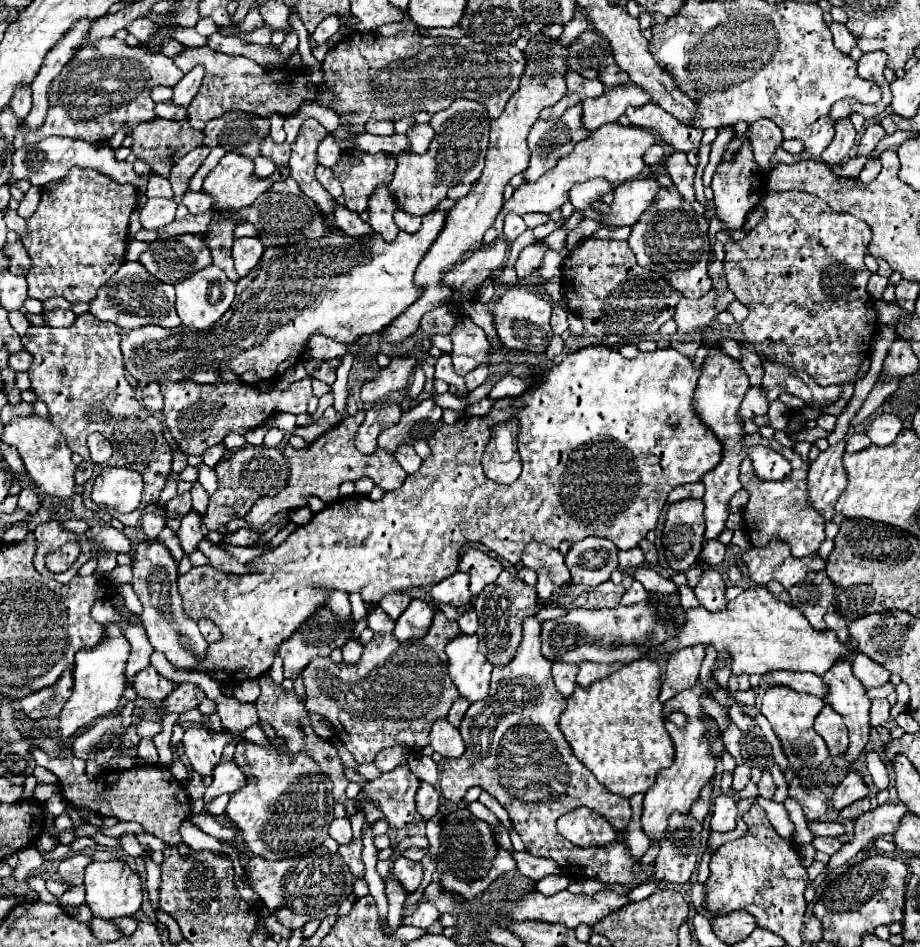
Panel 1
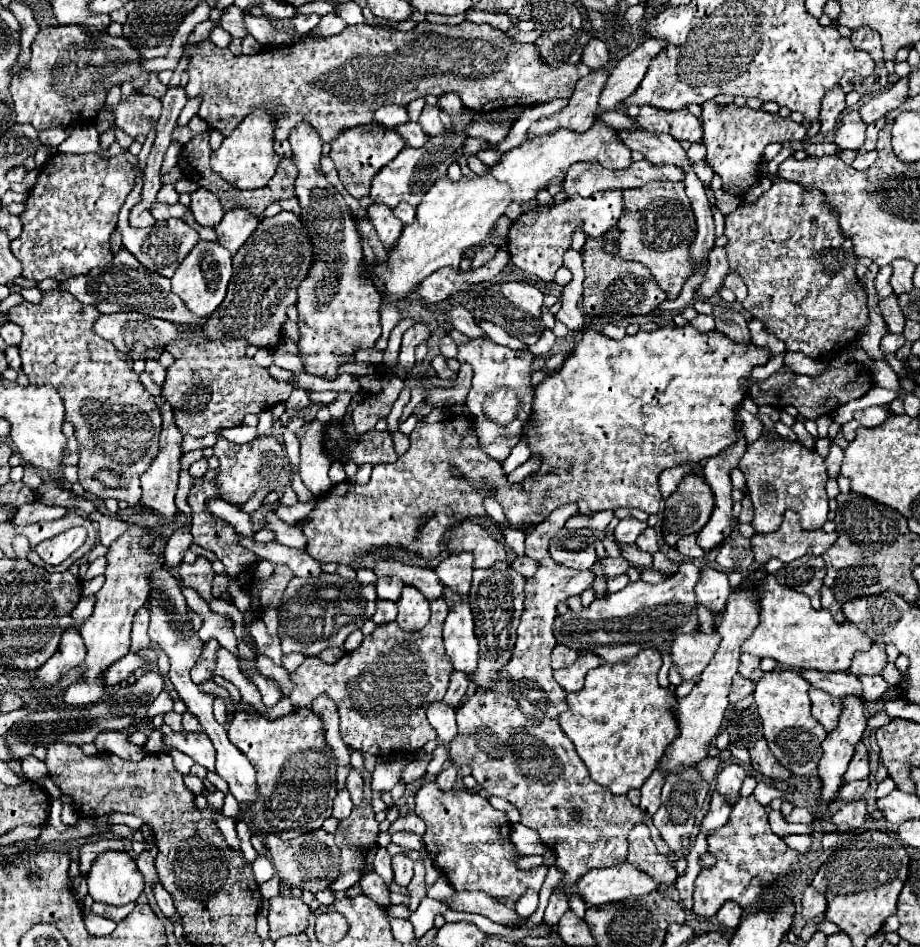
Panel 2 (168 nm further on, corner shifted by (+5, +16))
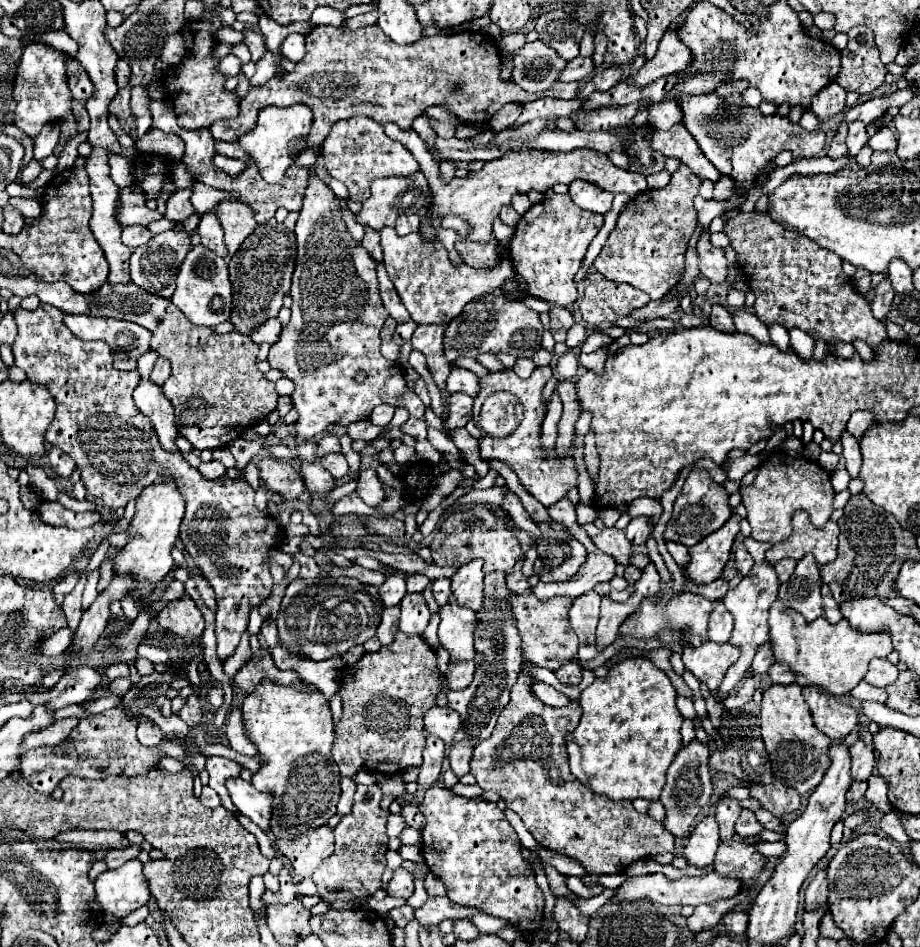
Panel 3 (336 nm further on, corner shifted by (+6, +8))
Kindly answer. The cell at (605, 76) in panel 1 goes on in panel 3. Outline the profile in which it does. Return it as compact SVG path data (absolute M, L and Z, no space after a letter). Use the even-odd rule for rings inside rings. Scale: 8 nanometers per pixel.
M577 56L577 58L573 58L571 62L567 62L567 66L561 70L559 80L561 80L561 82L577 82L577 80L589 78L593 72L595 72L593 60L591 60L591 58L581 58L581 56Z

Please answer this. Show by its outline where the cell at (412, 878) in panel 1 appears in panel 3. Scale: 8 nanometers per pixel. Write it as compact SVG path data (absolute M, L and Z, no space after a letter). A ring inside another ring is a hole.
M397 868L393 878L389 880L389 884L385 886L385 892L387 892L387 896L407 900L413 894L413 878L411 878L411 874L407 870L403 870L403 868Z

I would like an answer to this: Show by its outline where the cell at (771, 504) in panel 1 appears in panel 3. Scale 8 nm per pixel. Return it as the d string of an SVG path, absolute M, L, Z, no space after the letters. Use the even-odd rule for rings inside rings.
M782 451L771 455L771 462L765 462L759 466L755 482L751 486L741 488L741 502L747 508L747 520L753 528L753 538L759 542L781 542L785 540L793 526L791 516L797 510L805 510L811 516L811 522L821 528L833 514L833 498L835 490L831 486L831 476L825 472L817 462L803 462L801 466L785 464L783 459L789 456ZM781 460L781 464L778 464Z

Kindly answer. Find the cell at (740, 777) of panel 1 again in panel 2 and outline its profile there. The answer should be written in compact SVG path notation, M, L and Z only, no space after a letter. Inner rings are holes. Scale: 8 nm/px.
M726 764L720 774L716 776L716 790L728 798L730 804L738 800L738 790L742 786L742 780L746 778L746 770L740 764Z

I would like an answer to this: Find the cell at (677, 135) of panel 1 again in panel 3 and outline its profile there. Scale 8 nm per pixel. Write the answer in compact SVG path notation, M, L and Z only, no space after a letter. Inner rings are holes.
M675 124L667 132L655 130L651 148L661 152L663 156L681 160L685 166L689 166L693 170L695 176L699 176L703 180L717 182L721 178L717 168L713 168L713 164L709 164L709 160L705 160L705 154L701 152L701 148L697 148L697 142L687 132L687 128L683 128L683 124Z

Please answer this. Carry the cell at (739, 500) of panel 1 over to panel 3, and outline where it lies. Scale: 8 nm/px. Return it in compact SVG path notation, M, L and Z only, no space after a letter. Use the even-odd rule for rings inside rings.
M745 454L745 456L741 456L741 458L731 460L731 466L729 466L729 480L739 482L749 470L757 468L759 464L761 464L761 458L759 458L759 456L751 456L751 454Z

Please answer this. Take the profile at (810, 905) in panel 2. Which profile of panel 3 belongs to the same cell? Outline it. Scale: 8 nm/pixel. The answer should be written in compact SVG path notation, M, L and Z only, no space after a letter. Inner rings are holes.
M819 870L819 872L813 876L813 880L809 882L807 890L805 890L805 902L807 902L805 908L813 910L813 908L817 908L817 906L821 906L821 904L827 904L827 902L825 902L827 884L829 884L829 882L827 882L827 876L825 876L825 870Z

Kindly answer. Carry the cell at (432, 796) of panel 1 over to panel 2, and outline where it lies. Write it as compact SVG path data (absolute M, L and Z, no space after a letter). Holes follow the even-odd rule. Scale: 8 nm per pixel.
M426 782L416 792L416 816L426 824L424 844L432 862L450 880L458 892L486 892L494 898L518 900L528 888L540 890L548 874L546 866L522 872L514 864L516 848L510 842L510 822L504 812L492 808L488 800L476 792L450 790L440 792L436 782Z

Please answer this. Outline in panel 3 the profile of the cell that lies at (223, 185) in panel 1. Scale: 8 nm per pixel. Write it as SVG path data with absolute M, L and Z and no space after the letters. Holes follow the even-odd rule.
M293 104L293 106L285 106L285 108L269 106L269 108L259 112L259 120L257 120L255 130L241 136L237 144L247 154L253 156L253 162L257 164L265 182L279 182L285 176L285 172L289 168L289 162L305 150L305 140L309 136L311 122L313 122L313 112L305 104ZM291 140L299 140L297 152L289 152L289 142Z

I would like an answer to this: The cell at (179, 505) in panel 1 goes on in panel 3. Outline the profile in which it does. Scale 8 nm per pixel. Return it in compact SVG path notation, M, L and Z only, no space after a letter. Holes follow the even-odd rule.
M211 460L211 462L205 462L199 466L199 472L205 476L205 478L221 478L227 474L227 468L217 462L217 460Z

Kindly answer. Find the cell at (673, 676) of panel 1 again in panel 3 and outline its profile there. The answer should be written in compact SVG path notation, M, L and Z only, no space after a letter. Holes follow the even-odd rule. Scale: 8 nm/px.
M709 640L699 648L687 646L683 650L683 662L687 670L691 670L701 682L715 690L721 684L721 676L725 676L727 668L737 662L739 654L741 648L733 644L715 644Z

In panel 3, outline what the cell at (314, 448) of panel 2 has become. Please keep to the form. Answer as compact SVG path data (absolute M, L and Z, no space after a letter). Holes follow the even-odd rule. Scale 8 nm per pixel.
M315 174L309 178L309 186L305 190L303 208L299 212L299 220L295 226L295 238L297 238L297 264L295 264L291 292L289 292L293 298L291 320L283 326L279 340L269 350L267 360L271 368L283 372L283 376L293 380L295 384L291 400L293 400L293 408L299 412L299 420L295 424L297 440L307 442L323 434L329 424L347 426L363 418L367 420L375 406L391 404L393 408L405 408L409 412L409 420L401 426L401 432L413 436L417 440L417 454L423 456L431 466L437 466L441 462L441 452L435 450L431 442L427 440L425 406L421 398L415 394L413 388L407 386L401 366L385 360L379 352L379 346L381 346L379 330L387 318L387 310L383 308L383 302L379 296L375 260L359 242L351 238L341 218L339 202L333 190L327 184L323 184ZM359 370L367 372L367 378L361 384L353 380L355 372Z

